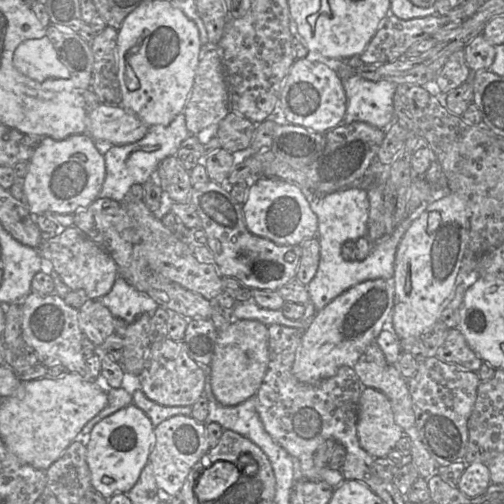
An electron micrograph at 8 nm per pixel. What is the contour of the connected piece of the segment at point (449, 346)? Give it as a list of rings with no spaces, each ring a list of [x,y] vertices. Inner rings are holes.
[[[449,328],[445,342],[436,351],[436,357],[473,372],[478,372],[483,363],[457,328]]]

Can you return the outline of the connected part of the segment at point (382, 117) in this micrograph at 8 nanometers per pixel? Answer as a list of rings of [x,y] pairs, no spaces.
[[[358,75],[343,78],[347,108],[343,124],[366,122],[386,129],[395,121],[393,97],[397,85],[389,81],[371,81]]]

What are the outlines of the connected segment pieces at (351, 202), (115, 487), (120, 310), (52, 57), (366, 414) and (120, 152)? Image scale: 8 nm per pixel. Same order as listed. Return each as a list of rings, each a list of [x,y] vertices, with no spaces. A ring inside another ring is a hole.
[[[350,186],[333,193],[319,195],[311,200],[311,208],[318,219],[318,241],[320,244],[320,260],[317,272],[307,284],[310,302],[316,311],[323,309],[334,298],[354,285],[375,279],[389,279],[394,275],[395,256],[400,240],[410,227],[411,223],[425,210],[428,201],[424,201],[407,218],[397,225],[392,234],[379,242],[374,243],[371,253],[363,260],[346,261],[342,258],[341,248],[347,240],[356,241],[367,235],[369,218],[369,198],[367,190]]]
[[[131,403],[99,421],[89,432],[86,462],[91,486],[103,497],[109,500],[114,494],[127,493],[132,489],[155,445],[154,429],[149,417]]]
[[[117,276],[110,292],[97,300],[114,318],[121,318],[128,324],[144,313],[151,315],[158,308],[153,299],[130,286],[121,276]]]
[[[47,36],[19,44],[13,55],[13,64],[22,74],[38,81],[70,77],[68,68],[59,60]]]
[[[363,387],[358,403],[357,435],[360,446],[374,458],[387,456],[404,435],[402,428],[395,421],[389,399],[381,391]]]
[[[180,113],[168,126],[149,127],[147,134],[135,143],[111,147],[104,154],[106,173],[99,198],[108,198],[124,204],[131,186],[143,185],[148,179],[156,177],[160,162],[166,157],[176,156],[181,143],[189,136],[185,115]]]

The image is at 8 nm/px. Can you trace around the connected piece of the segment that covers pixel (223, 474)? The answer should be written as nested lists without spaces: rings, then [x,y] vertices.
[[[218,461],[200,476],[194,492],[199,502],[220,497],[241,476],[240,469],[228,461]]]

